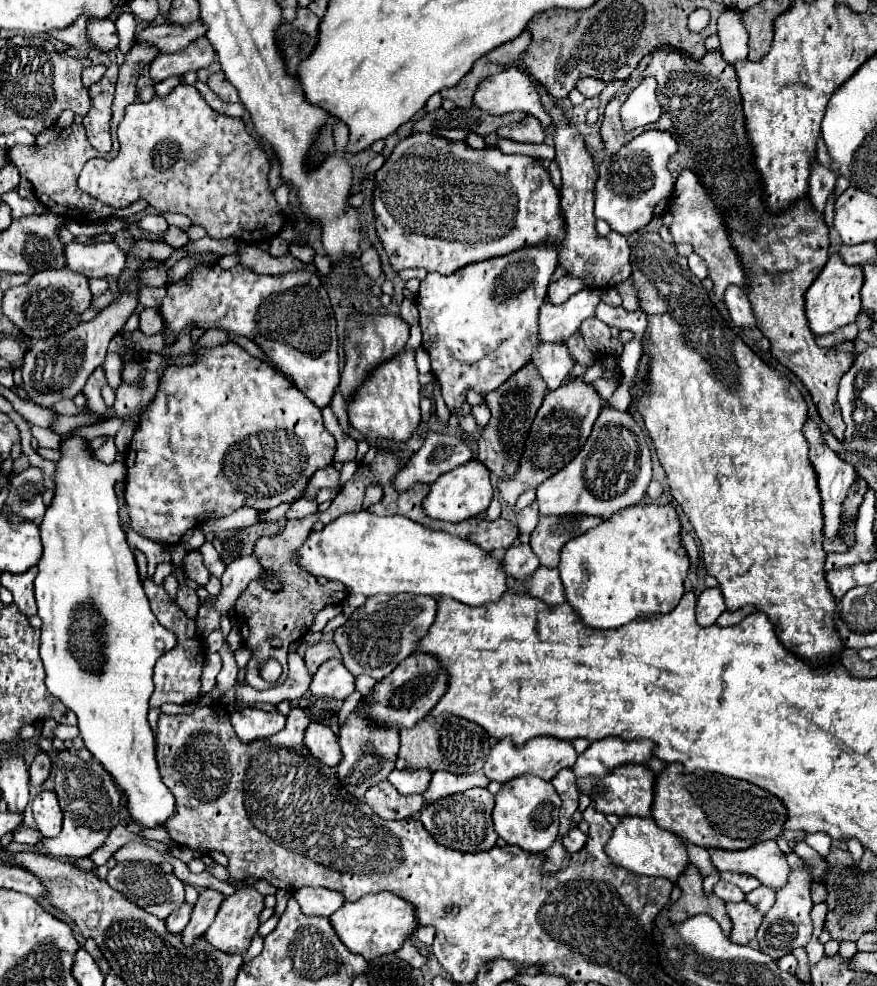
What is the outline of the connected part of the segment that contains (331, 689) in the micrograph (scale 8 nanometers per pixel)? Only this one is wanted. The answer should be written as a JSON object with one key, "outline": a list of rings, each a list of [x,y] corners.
{"outline":[[[327,660],[323,662],[323,666],[319,666],[319,670],[313,676],[311,682],[311,692],[313,696],[329,696],[329,698],[337,698],[337,700],[345,700],[349,694],[355,692],[355,682],[353,682],[353,674],[343,666],[341,660]]]}

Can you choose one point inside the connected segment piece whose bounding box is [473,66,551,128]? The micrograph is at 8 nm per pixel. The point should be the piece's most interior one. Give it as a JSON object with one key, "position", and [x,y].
{"position":[511,90]}

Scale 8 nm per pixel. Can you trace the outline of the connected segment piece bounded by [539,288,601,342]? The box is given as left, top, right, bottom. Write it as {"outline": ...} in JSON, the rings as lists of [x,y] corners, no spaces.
{"outline":[[[585,288],[559,306],[553,306],[549,302],[543,304],[543,310],[539,314],[541,342],[567,342],[569,336],[579,330],[583,320],[595,316],[599,302],[599,294],[593,290],[587,292]]]}

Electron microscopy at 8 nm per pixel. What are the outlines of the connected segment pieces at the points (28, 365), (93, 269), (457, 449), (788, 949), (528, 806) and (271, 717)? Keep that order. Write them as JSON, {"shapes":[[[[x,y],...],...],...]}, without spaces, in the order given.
{"shapes":[[[[137,292],[133,294],[123,294],[119,302],[109,304],[101,314],[97,314],[93,320],[79,324],[75,330],[69,330],[67,334],[59,338],[47,338],[39,340],[33,344],[25,358],[23,358],[23,390],[27,394],[27,400],[41,406],[41,408],[51,408],[59,400],[73,398],[79,394],[87,382],[87,378],[93,374],[97,366],[103,364],[107,346],[111,338],[121,330],[125,320],[133,314],[133,308],[137,304]]],[[[71,242],[67,244],[67,268],[87,278],[119,276],[127,262],[127,252],[115,242]]],[[[429,432],[423,446],[409,458],[409,462],[395,474],[393,488],[407,492],[415,484],[431,484],[441,474],[471,460],[471,450],[463,440],[451,434]]],[[[791,870],[791,878],[787,880],[787,886],[777,892],[775,908],[771,908],[765,914],[763,924],[759,926],[757,930],[759,946],[773,960],[779,960],[785,954],[791,954],[795,948],[805,948],[809,944],[811,934],[813,934],[813,922],[811,922],[813,900],[809,896],[809,888],[811,888],[809,874],[805,870]]],[[[531,774],[523,778],[515,778],[515,782],[503,784],[503,788],[495,796],[493,808],[493,826],[495,832],[507,840],[507,844],[515,844],[527,852],[545,852],[559,834],[559,810],[561,798],[551,786],[551,782],[543,782]]],[[[245,708],[231,714],[231,724],[241,742],[251,744],[261,738],[269,738],[283,730],[285,716],[281,712],[263,712],[261,708]]]]}

